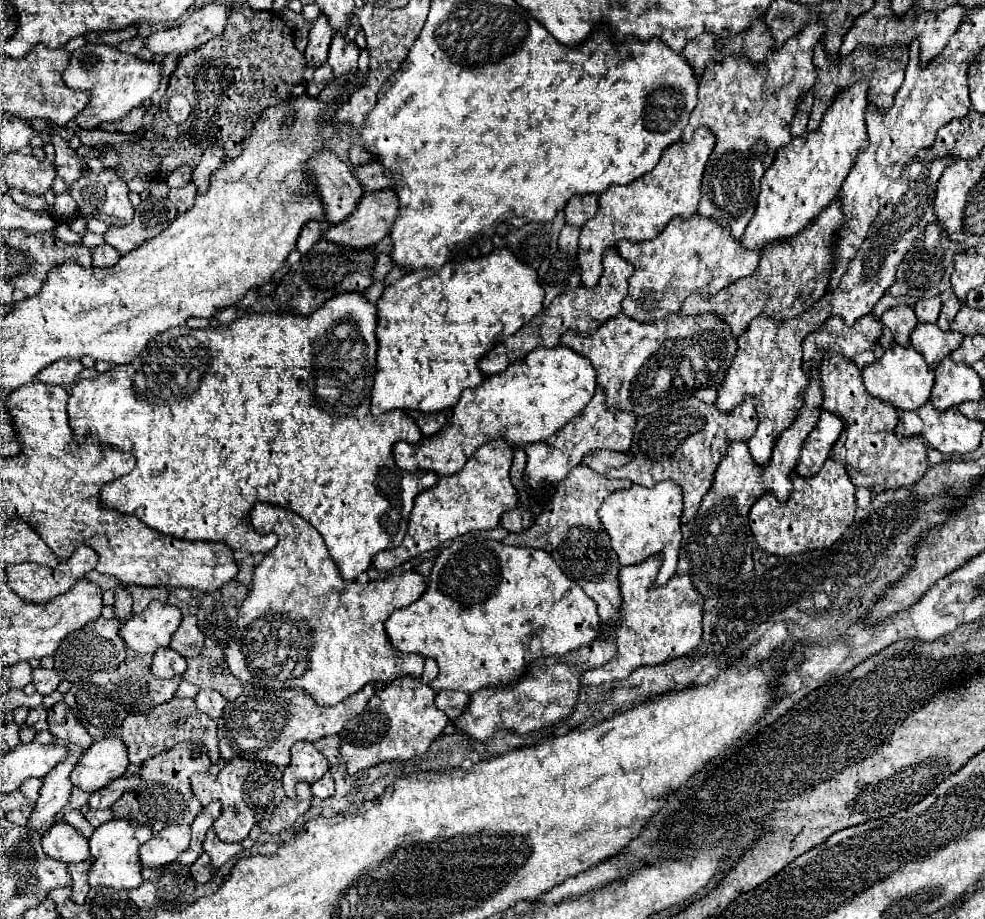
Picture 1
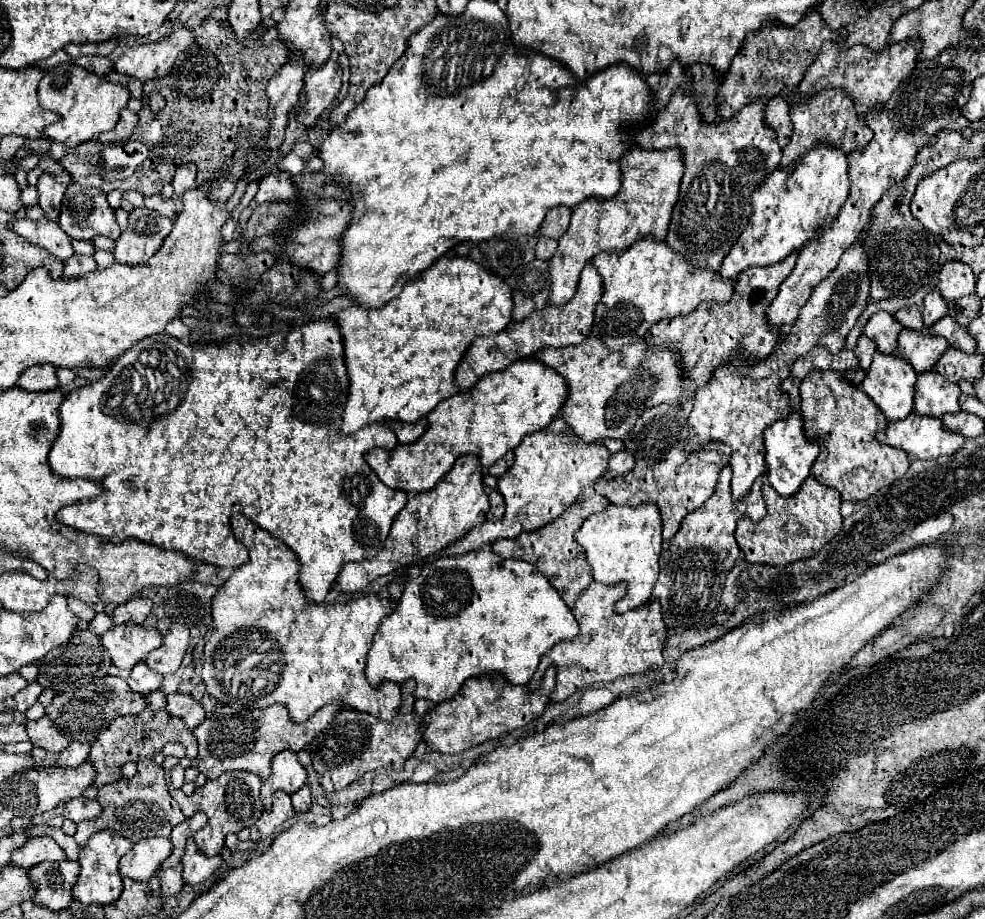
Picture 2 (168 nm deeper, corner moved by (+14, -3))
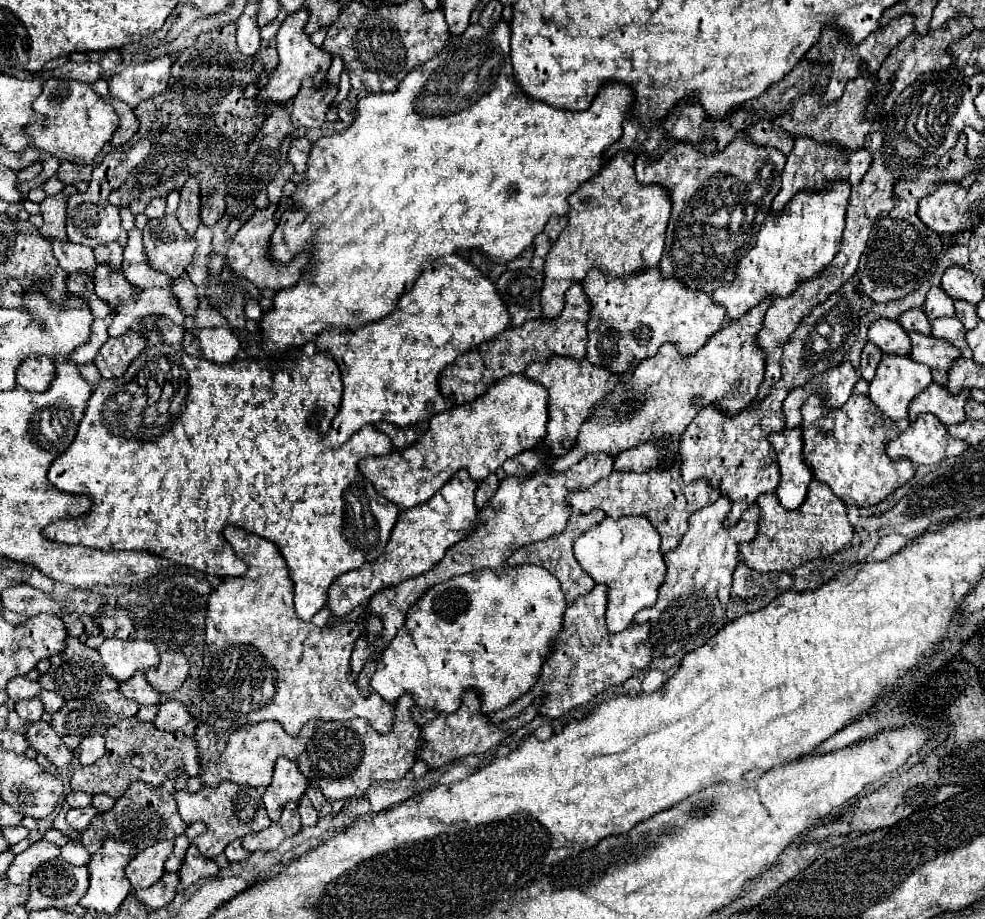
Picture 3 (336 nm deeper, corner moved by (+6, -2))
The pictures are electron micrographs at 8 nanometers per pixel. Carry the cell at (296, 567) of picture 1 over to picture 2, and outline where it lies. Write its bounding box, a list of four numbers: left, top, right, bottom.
[201,514,401,722]

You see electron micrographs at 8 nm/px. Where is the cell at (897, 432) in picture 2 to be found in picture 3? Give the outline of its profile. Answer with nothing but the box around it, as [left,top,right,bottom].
[887,415,967,465]

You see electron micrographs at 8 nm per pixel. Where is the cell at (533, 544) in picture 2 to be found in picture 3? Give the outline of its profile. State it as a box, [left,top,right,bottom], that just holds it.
[507,511,605,605]

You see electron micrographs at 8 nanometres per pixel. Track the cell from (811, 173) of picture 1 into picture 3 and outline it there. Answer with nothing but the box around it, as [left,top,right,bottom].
[713,187,851,319]

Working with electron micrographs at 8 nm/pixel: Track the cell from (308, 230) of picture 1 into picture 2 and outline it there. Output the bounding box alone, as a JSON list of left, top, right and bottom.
[255,172,299,204]

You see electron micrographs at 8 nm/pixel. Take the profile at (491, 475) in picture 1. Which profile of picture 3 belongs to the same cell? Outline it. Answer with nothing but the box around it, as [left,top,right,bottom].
[327,471,477,617]

